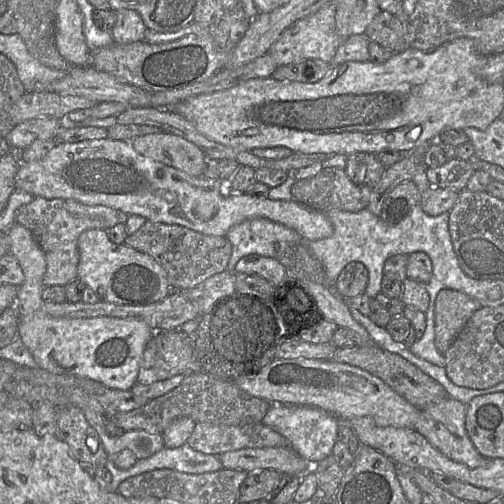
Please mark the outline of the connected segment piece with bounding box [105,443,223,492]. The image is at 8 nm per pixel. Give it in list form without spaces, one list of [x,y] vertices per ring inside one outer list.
[[[187,443],[176,447],[163,447],[150,457],[139,459],[129,469],[120,469],[108,460],[105,467],[112,479],[108,491],[117,492],[125,479],[156,469],[173,469],[190,474],[202,474],[223,467],[219,455],[205,454],[190,447]]]

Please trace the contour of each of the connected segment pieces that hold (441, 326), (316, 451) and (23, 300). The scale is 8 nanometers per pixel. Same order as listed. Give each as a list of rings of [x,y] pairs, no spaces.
[[[442,289],[435,302],[435,345],[445,354],[471,316],[482,308],[475,298],[452,289]]]
[[[272,402],[262,423],[284,436],[288,446],[309,463],[319,463],[331,455],[338,441],[339,418],[312,406]]]
[[[14,223],[7,235],[10,254],[20,264],[24,282],[18,287],[18,338],[28,348],[37,367],[56,374],[74,374],[97,381],[110,389],[128,390],[137,383],[139,366],[153,329],[133,317],[52,317],[42,310],[45,254],[30,230]]]

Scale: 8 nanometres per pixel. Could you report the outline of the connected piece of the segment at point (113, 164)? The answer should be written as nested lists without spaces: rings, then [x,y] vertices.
[[[110,138],[83,140],[75,143],[56,142],[55,147],[41,160],[23,162],[15,177],[15,188],[34,197],[45,199],[73,199],[86,205],[112,207],[127,215],[140,215],[151,222],[178,224],[196,232],[212,236],[226,236],[229,229],[244,220],[266,218],[295,230],[302,238],[313,241],[331,237],[334,227],[325,212],[304,206],[294,199],[270,200],[248,193],[235,193],[227,182],[205,176],[194,177],[174,167],[139,154],[130,141]]]

